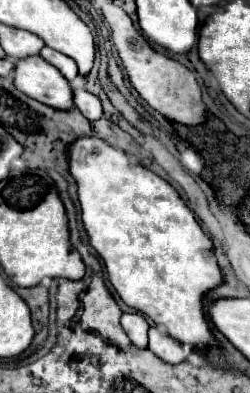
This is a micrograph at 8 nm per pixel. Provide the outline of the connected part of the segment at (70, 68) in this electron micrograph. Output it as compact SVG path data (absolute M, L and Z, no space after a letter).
M44 47L44 49L40 51L40 57L46 59L50 65L54 65L68 81L72 81L72 79L78 75L76 63L74 63L70 57L66 57L66 55L62 55L62 53L50 49L50 47Z

